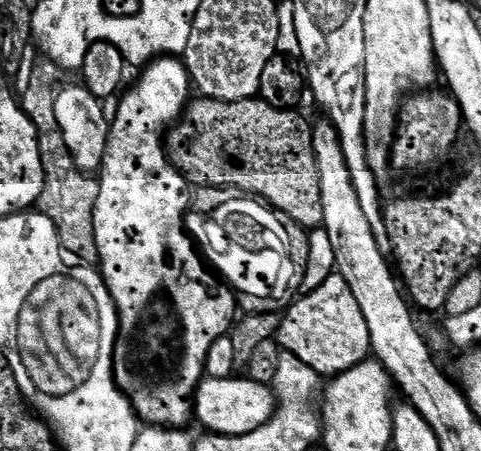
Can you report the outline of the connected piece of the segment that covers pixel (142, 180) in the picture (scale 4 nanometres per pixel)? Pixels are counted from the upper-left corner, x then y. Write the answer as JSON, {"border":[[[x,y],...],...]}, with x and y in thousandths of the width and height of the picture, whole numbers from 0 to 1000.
{"border":[[[331,129],[301,144],[293,160],[295,180],[243,224],[245,251],[239,257],[235,251],[229,266],[229,304],[208,375],[195,468],[204,585],[245,690],[237,845],[279,902],[289,933],[331,949],[385,951],[387,938],[399,931],[403,871],[428,834],[432,776],[441,776],[449,749],[484,729],[497,698],[497,659],[468,619],[451,621],[420,588],[401,537],[378,508],[378,486],[395,452],[395,435],[387,428],[391,401],[347,346],[337,299],[378,264],[378,251],[397,228],[393,157],[376,131]]]}

